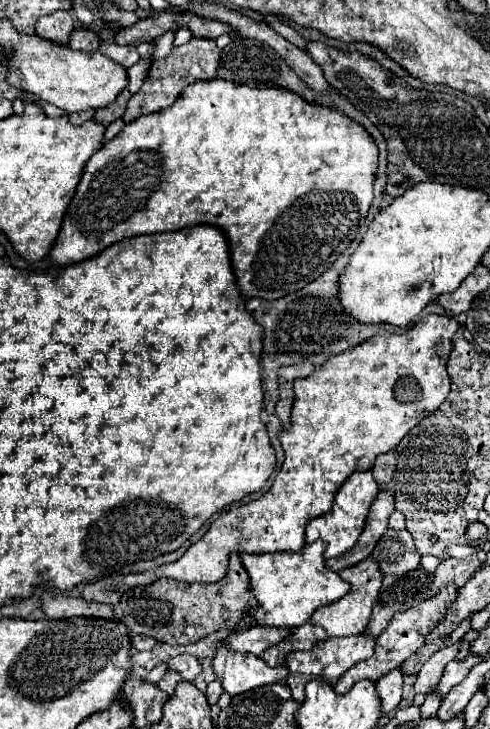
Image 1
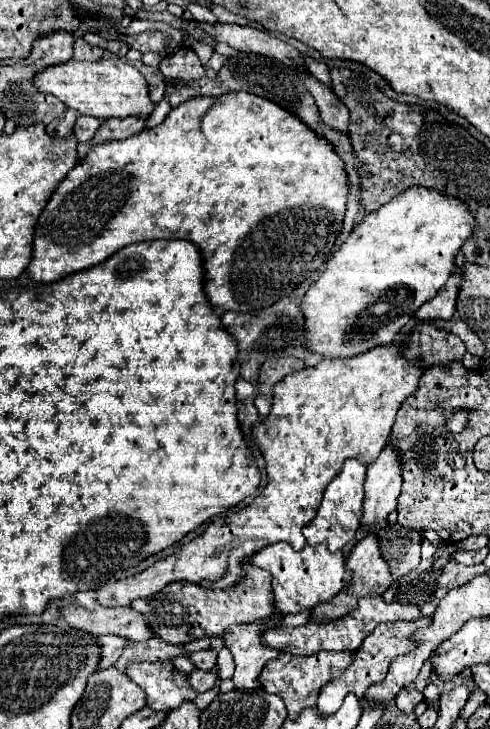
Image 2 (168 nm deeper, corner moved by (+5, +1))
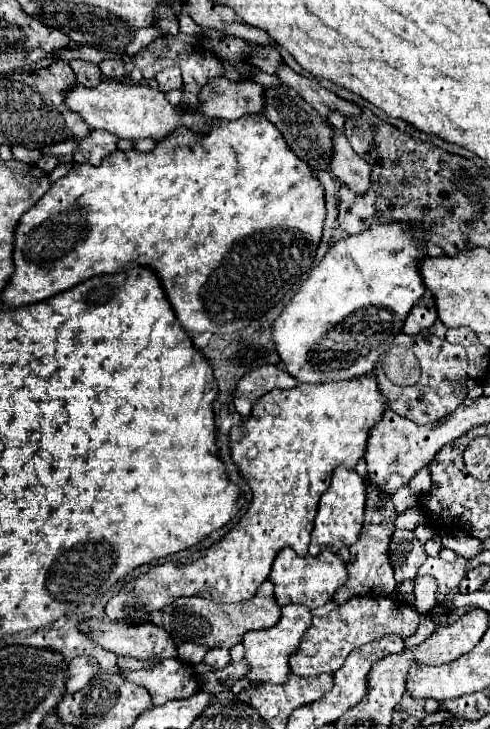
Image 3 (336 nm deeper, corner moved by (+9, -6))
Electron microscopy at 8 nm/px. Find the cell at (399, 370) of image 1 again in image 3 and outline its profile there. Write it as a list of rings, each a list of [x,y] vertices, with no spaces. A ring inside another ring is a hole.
[[[368,375],[364,379],[354,379],[352,383],[320,383],[320,385],[296,385],[294,389],[272,389],[256,401],[248,421],[234,425],[230,429],[230,455],[242,477],[246,477],[252,489],[252,503],[242,519],[210,549],[200,551],[200,555],[186,565],[162,563],[154,565],[150,571],[136,579],[130,579],[118,595],[114,595],[106,605],[106,615],[112,621],[122,621],[128,625],[140,625],[150,621],[150,613],[160,611],[178,597],[202,597],[216,603],[240,603],[252,599],[256,589],[268,579],[272,561],[282,547],[292,547],[296,555],[308,555],[310,531],[314,527],[314,517],[318,511],[318,501],[328,489],[332,469],[344,465],[354,469],[358,459],[366,453],[368,431],[372,423],[380,421],[386,409],[384,397],[376,385],[376,377]]]

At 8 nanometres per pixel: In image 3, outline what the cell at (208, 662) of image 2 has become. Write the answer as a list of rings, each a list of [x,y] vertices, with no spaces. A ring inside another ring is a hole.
[[[210,649],[206,653],[204,663],[208,663],[212,669],[224,669],[230,663],[230,651],[228,649]]]

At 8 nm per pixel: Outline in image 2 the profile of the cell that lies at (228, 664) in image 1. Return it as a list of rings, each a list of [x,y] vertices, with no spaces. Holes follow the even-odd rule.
[[[252,622],[252,624],[234,624],[228,628],[228,632],[222,634],[224,646],[232,652],[236,662],[236,672],[232,676],[236,690],[254,690],[260,688],[260,672],[268,664],[268,660],[274,660],[280,652],[274,648],[264,648],[260,644],[260,632],[264,628],[276,626],[276,622]]]

